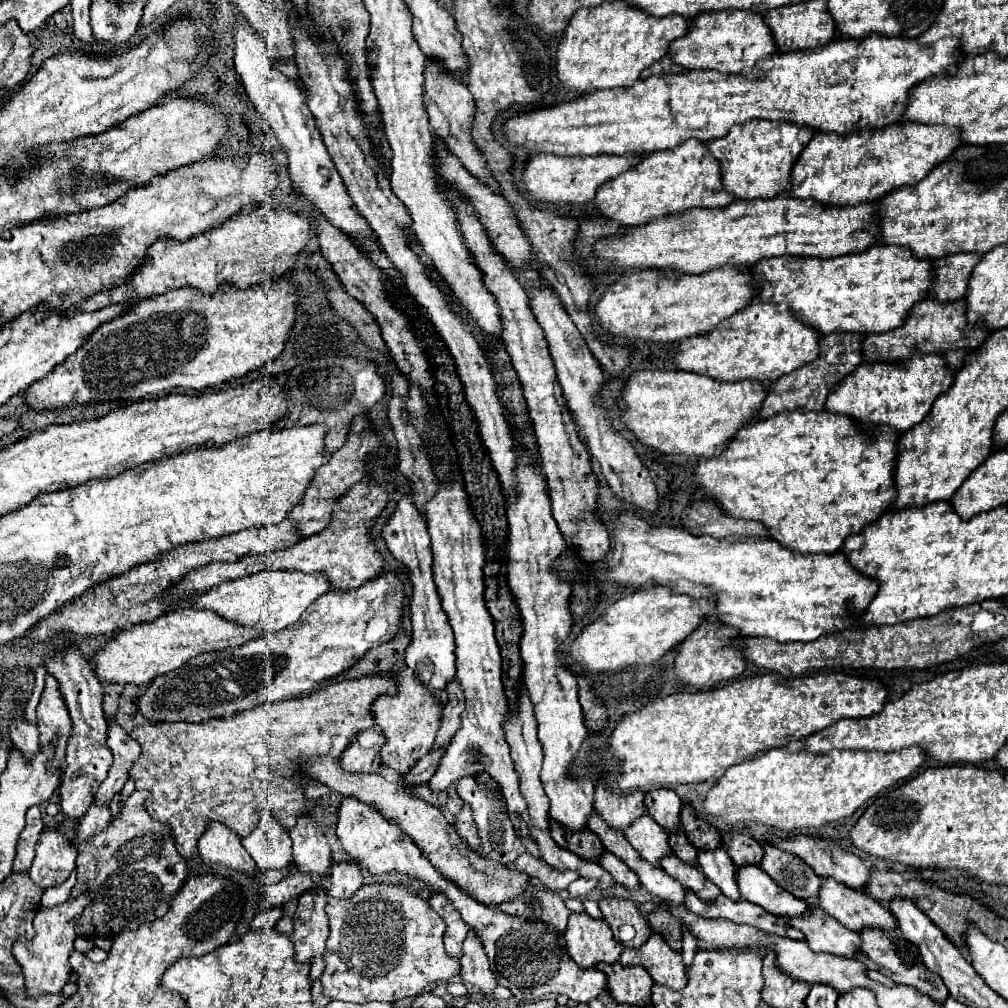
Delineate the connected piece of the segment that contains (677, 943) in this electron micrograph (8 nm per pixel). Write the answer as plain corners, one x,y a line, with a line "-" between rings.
659,904
655,912
651,912
651,916
647,916
649,926
659,932
665,942
673,948
673,950
681,950
681,926
679,920
675,920
675,916
671,916
671,912
667,912
667,904

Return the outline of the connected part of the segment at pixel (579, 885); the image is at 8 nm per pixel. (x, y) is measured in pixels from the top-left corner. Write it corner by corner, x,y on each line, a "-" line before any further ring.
583,878
575,880
575,882
567,888
567,892
569,892
571,898
585,898
591,890
595,890
595,880
583,880

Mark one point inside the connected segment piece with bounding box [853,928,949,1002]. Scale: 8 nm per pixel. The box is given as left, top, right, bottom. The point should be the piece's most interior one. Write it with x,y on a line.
889,953

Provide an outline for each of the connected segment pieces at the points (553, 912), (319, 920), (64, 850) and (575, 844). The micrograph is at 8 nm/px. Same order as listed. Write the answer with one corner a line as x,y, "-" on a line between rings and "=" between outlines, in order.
535,878
529,880
527,888
519,896
511,898
511,902
499,904
499,908
511,916
543,920
543,922
555,926
559,932
565,930
567,918
571,914
565,906
563,898
559,896
559,892
543,888
543,884
539,884
539,880
535,880
=
307,890
299,896
299,906
293,914
295,930
291,934
291,942
295,944
295,960
299,962
311,962
317,954
325,952
325,940
329,936
325,904
327,894
319,890
=
45,828
35,846
35,860
29,868
29,876
43,890
63,884
75,868
77,848
57,828
=
563,828
565,834
565,848
575,852
577,856
597,862
601,852
603,852
603,844
599,840
599,836
595,836
595,832
591,832
587,828
587,832
567,832
567,828

